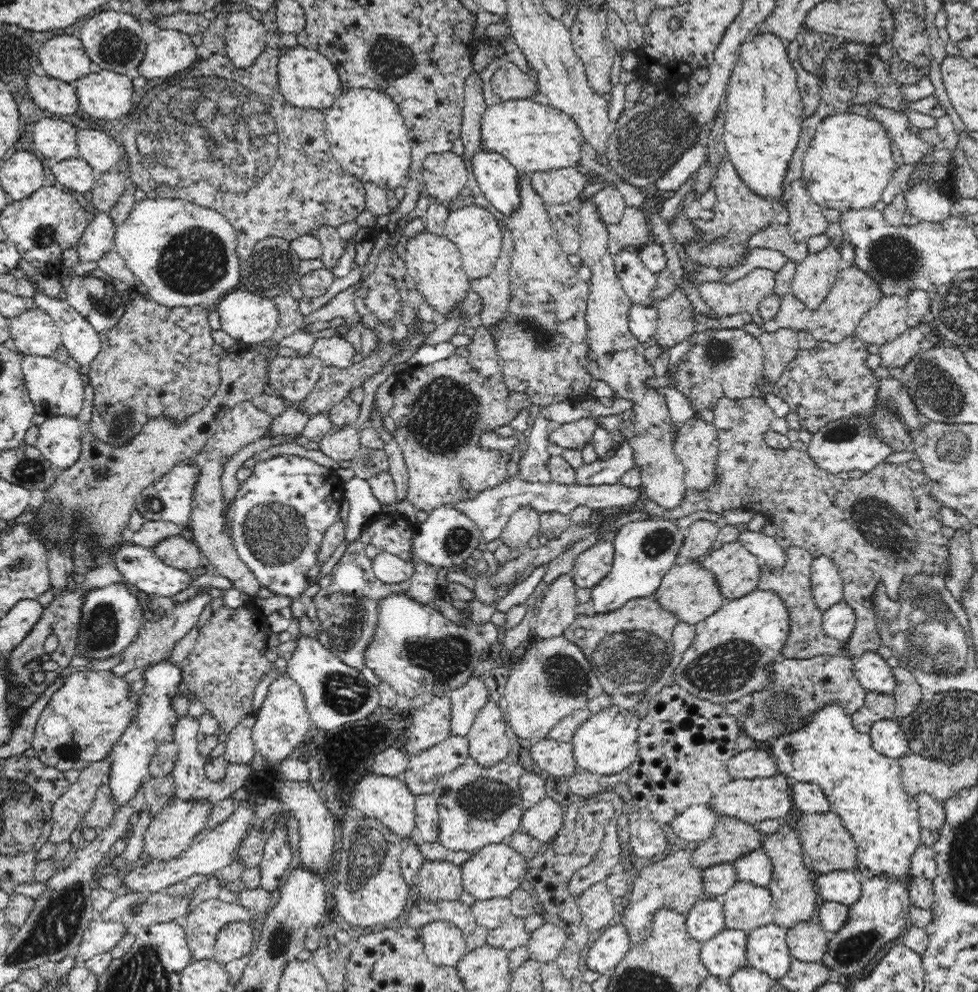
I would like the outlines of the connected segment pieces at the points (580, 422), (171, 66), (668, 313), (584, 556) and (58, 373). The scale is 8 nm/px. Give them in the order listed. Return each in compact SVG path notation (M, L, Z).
M588 417L560 424L550 432L548 443L565 449L580 449L586 442L593 441L595 428L596 420Z
M160 28L137 68L147 81L177 76L196 62L196 47L188 34Z
M680 291L657 302L659 321L651 343L657 344L662 353L669 354L670 348L686 342L696 333L696 312L690 300Z
M612 539L597 542L584 550L572 567L577 588L592 588L610 572L615 554Z
M22 355L22 370L27 394L35 406L35 413L46 417L67 416L78 419L84 406L86 380L66 363L50 356Z

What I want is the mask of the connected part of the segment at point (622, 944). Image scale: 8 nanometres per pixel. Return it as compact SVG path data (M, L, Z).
M622 923L603 928L601 936L588 951L588 968L603 974L610 972L619 965L631 945L630 933Z

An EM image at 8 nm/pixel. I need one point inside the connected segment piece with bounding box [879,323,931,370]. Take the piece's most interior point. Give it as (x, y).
(896, 355)

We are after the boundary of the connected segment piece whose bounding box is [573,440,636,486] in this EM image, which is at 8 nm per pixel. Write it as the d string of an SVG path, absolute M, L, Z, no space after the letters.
M629 440L617 446L607 458L598 459L575 469L573 484L578 486L611 485L634 467L636 457Z

